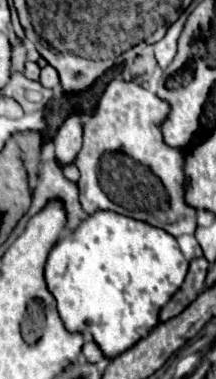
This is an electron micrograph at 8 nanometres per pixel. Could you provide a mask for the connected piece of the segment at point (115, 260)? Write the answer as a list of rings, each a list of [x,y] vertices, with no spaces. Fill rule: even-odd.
[[[97,211],[51,249],[45,265],[45,281],[49,293],[57,301],[57,311],[65,329],[69,333],[91,333],[103,355],[113,359],[149,335],[159,323],[159,311],[177,293],[187,271],[189,261],[183,261],[183,253],[173,235],[113,211]]]

